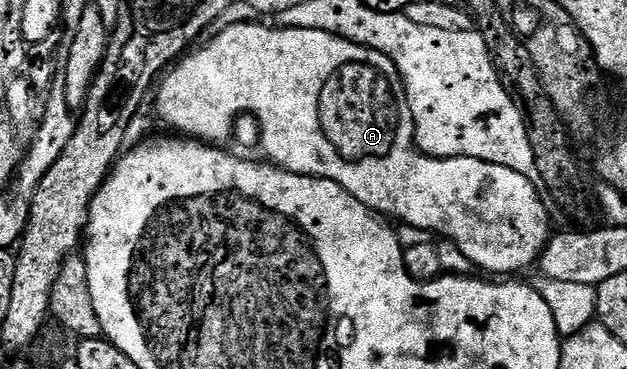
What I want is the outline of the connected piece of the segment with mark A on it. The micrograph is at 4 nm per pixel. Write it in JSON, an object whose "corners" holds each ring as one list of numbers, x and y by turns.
{"corners":[[262,23,234,24,221,27,217,31,217,36,205,48,185,55,159,81,158,91,155,93,157,96,156,98,154,96,154,112,159,123,161,125,164,123,168,128,173,128,176,131,173,133,179,134,181,137,216,146,224,142,220,140,231,138,232,123,235,122,236,116,242,115,243,112,249,112,250,115,260,119,260,144,264,147,265,154,268,155,265,157,276,167,285,168,287,172,297,172,303,176,317,176,323,180,338,182,351,196,358,198,358,202,362,202,381,217,393,216,396,220,405,220,412,228,421,228,424,232,437,232,438,235,444,236,440,238,456,244,458,250,462,250,462,254,466,254,466,258,470,258,472,265,484,271,481,273,520,272,523,268,530,267,531,264,533,267,539,261,540,253,543,252,550,239,548,212,544,209,543,202,540,201,541,189,537,185,531,184,526,178,522,178,522,174,514,174,514,170,510,170,506,166,482,162,478,158,438,160,435,156,425,156,420,147,416,145,416,127,414,126,414,118,410,114,404,83,394,66,394,62,390,62,390,58,386,58,386,54,322,30,298,30,297,28,281,28,279,26,267,28]]}

